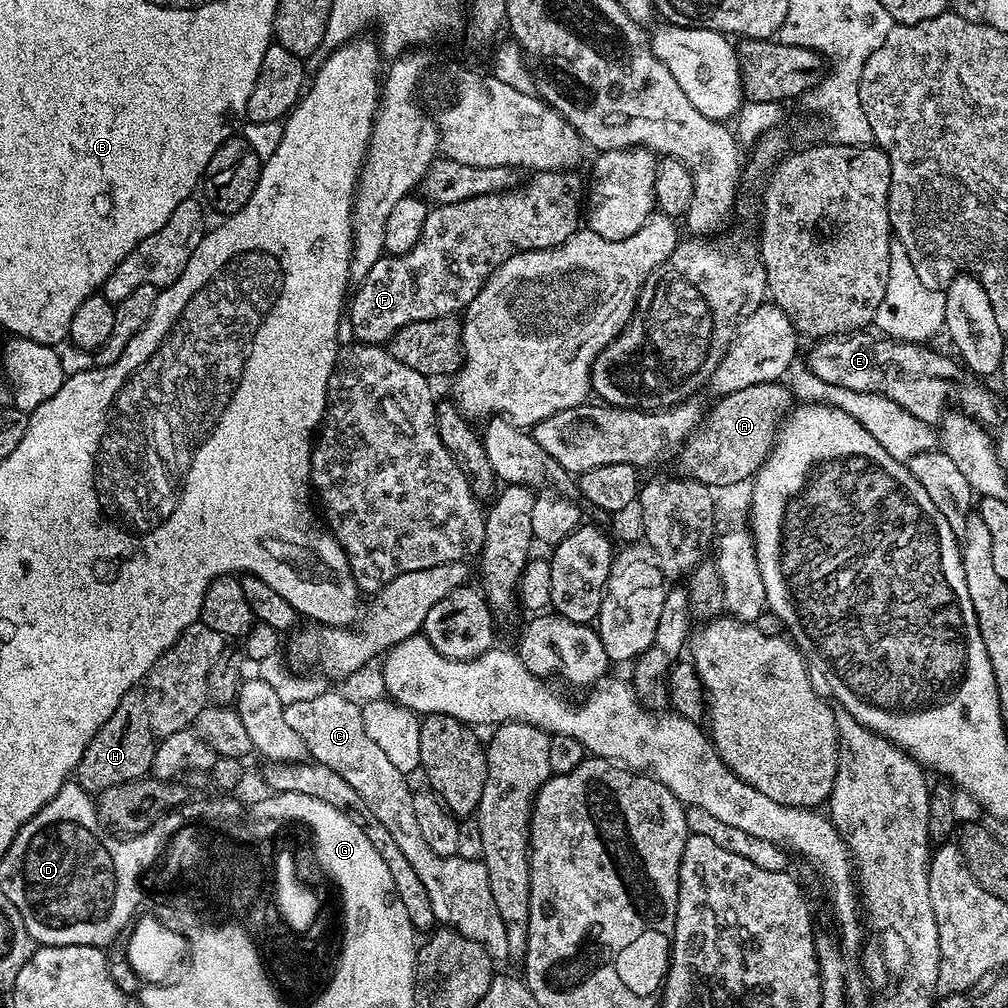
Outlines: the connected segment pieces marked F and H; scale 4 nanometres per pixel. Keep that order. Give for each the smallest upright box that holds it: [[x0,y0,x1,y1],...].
[[346,170,584,346],[75,687,156,794]]

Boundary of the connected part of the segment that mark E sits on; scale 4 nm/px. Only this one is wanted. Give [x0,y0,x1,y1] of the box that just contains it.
[806,330,1001,422]

